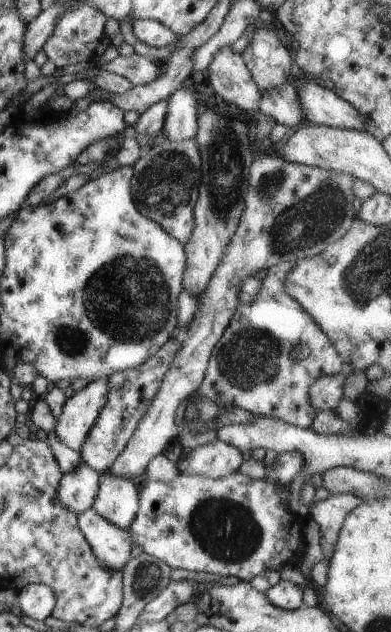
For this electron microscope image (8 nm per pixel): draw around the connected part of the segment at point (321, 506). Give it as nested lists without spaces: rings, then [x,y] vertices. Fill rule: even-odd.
[[[352,493],[330,494],[326,499],[314,501],[308,506],[309,517],[319,527],[319,543],[324,560],[328,561],[334,551],[334,544],[344,517],[360,503],[366,503],[366,499],[360,499]]]

